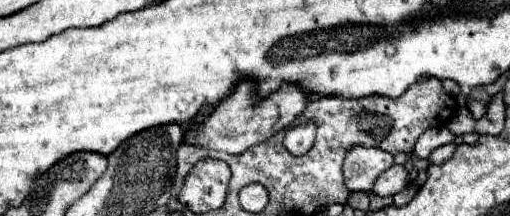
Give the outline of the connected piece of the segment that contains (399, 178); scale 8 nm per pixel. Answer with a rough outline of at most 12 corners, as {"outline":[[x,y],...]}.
{"outline":[[404,166],[380,174],[370,192],[394,196],[410,184]]}

